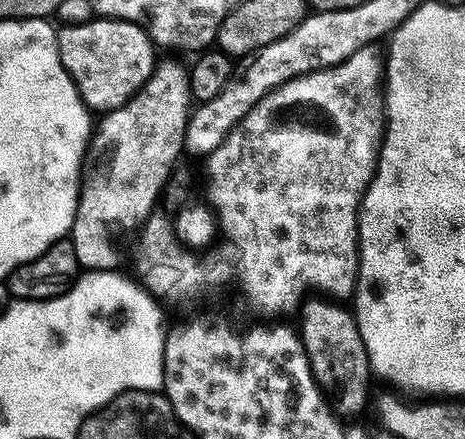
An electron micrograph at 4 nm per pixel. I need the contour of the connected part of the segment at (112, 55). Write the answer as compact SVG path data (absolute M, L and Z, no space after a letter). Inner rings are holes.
M98 17L78 26L62 25L57 43L63 64L90 111L108 112L129 101L148 82L155 69L155 43L146 27Z

